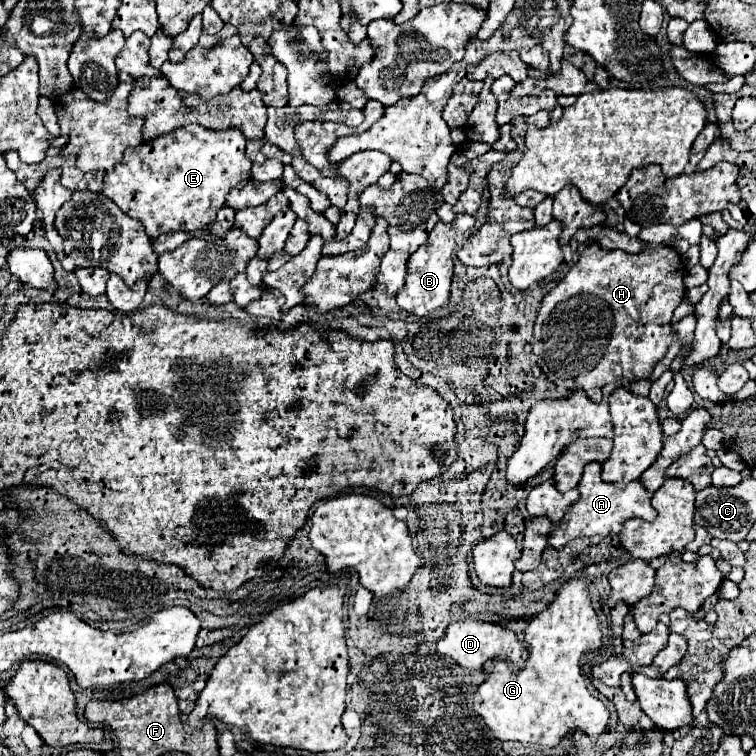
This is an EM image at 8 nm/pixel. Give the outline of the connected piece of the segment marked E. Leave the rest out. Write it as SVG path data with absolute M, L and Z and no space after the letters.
M188 124L184 128L162 134L150 142L144 142L134 148L126 148L124 158L104 176L104 194L114 200L124 214L136 218L144 224L144 230L150 238L156 238L164 232L178 230L198 230L216 220L216 212L226 204L226 194L230 188L242 188L250 180L252 162L244 156L246 140L242 132L236 130L208 130L200 124Z

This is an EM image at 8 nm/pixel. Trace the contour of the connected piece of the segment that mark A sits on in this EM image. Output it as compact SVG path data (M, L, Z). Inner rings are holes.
M600 462L586 464L582 480L578 484L580 498L578 498L578 502L574 502L568 508L562 522L558 526L552 526L550 536L548 536L550 546L562 548L564 544L568 544L570 540L574 540L578 536L590 536L590 538L600 536L602 538L602 536L610 534L610 530L616 522L626 522L630 518L642 518L642 520L648 520L648 522L652 522L656 518L656 510L650 504L652 494L644 488L644 484L640 484L640 480L636 480L636 482L624 486L624 488L616 488L616 484L604 484L600 472L602 472Z

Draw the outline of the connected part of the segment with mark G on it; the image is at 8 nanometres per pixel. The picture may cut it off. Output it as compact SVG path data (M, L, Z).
M582 570L576 572L576 578L570 578L560 586L556 598L544 612L528 618L524 638L528 646L524 668L514 670L508 662L496 662L488 680L482 682L474 694L474 710L482 716L494 738L534 742L552 748L572 730L590 736L604 732L608 710L592 696L580 670L582 654L602 646L600 620L592 608L588 582L582 576Z

